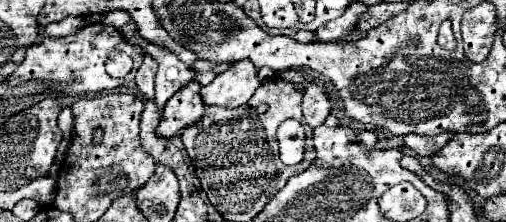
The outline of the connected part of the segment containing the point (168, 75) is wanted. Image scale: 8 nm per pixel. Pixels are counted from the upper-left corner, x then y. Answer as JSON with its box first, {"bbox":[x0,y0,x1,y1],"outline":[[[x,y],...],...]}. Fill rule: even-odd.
{"bbox":[123,21,197,107],"outline":[[[133,21],[127,27],[123,27],[123,35],[127,39],[131,39],[133,43],[141,45],[159,63],[159,69],[157,69],[157,75],[155,75],[155,103],[159,103],[159,107],[165,105],[183,85],[187,85],[189,81],[195,79],[197,73],[193,73],[191,67],[181,63],[173,53],[141,39],[139,33],[137,33],[137,25]]]}

